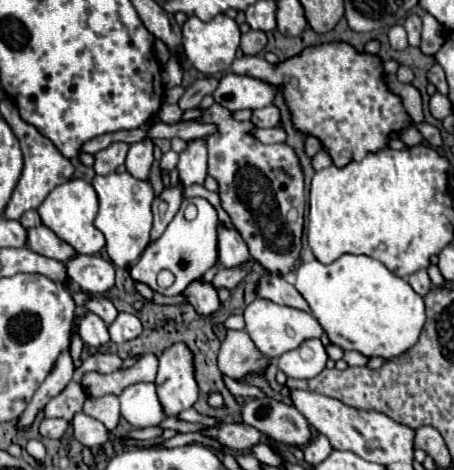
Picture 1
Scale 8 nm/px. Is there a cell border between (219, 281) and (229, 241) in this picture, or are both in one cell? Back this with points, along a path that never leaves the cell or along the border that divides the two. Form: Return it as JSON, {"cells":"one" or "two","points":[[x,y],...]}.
{"cells":"two","points":[[220,266],[224,268],[239,267],[243,263],[249,262],[251,259]]}

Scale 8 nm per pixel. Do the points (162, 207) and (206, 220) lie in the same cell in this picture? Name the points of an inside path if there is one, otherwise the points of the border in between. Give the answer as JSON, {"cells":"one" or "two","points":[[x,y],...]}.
{"cells":"two","points":[[151,241],[160,238],[168,224],[174,219],[174,216],[182,210]]}

